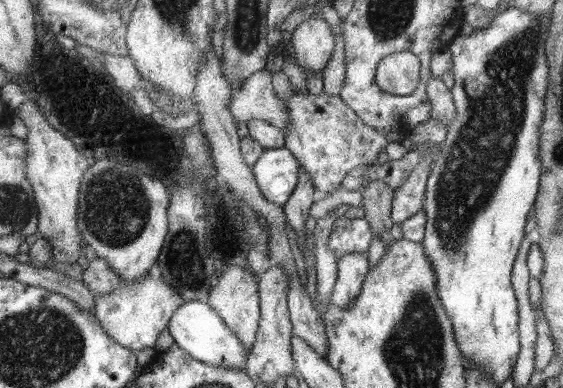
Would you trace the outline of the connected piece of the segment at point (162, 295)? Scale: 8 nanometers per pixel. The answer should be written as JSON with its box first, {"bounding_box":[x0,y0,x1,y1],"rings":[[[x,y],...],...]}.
{"bounding_box":[93,276,188,353],"rings":[[[146,276],[138,282],[124,282],[120,279],[120,286],[110,293],[93,293],[95,315],[106,332],[115,339],[116,343],[123,344],[130,351],[137,353],[156,345],[156,339],[166,329],[178,307],[188,301],[184,300],[179,289],[173,287],[165,277],[154,279]]]}

